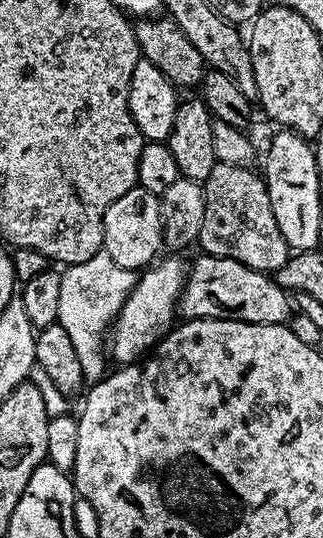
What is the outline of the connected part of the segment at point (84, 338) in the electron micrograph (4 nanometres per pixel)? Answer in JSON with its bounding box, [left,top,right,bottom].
[58,251,137,382]

